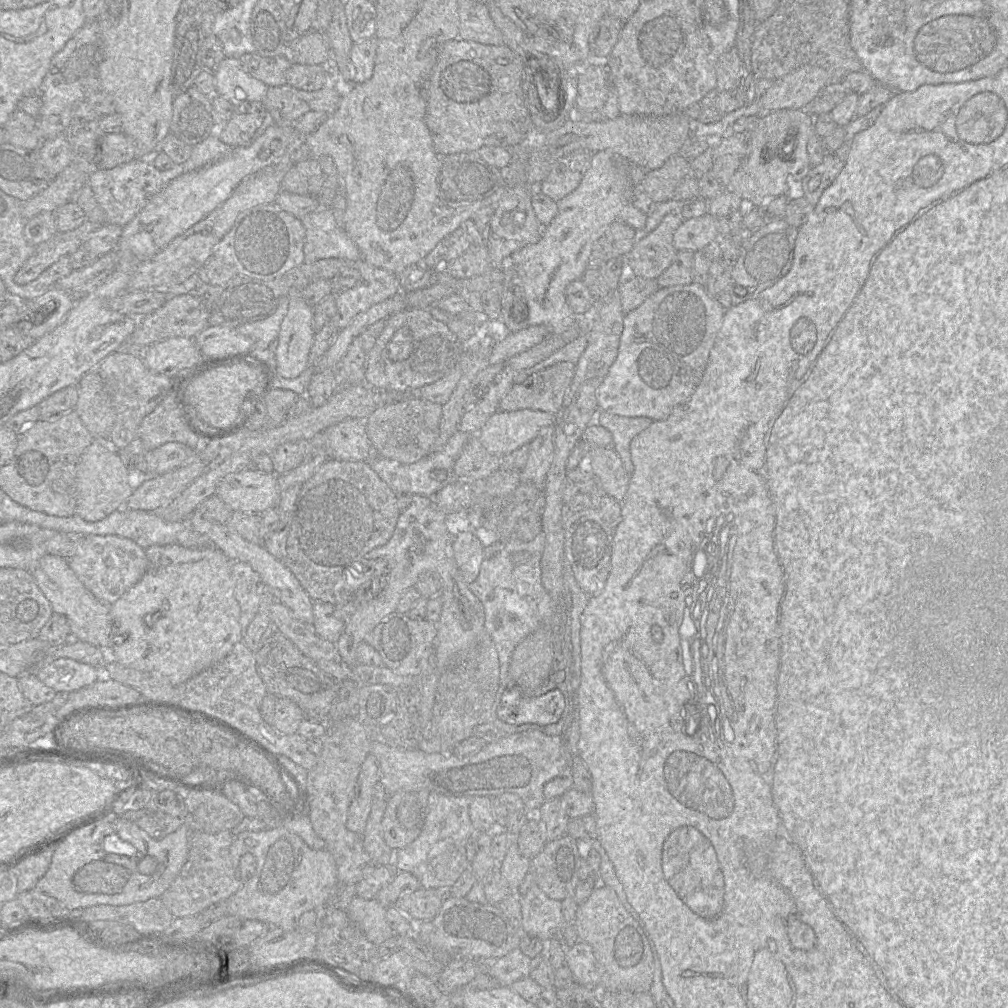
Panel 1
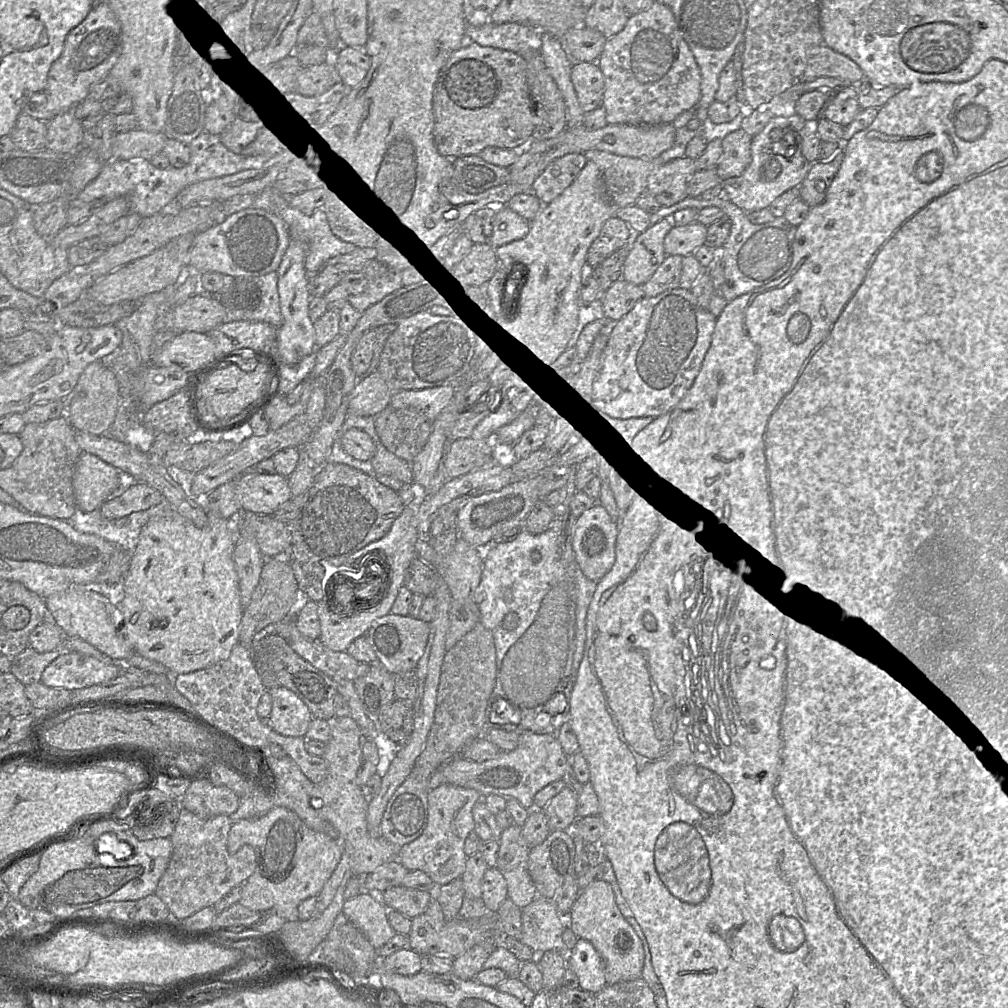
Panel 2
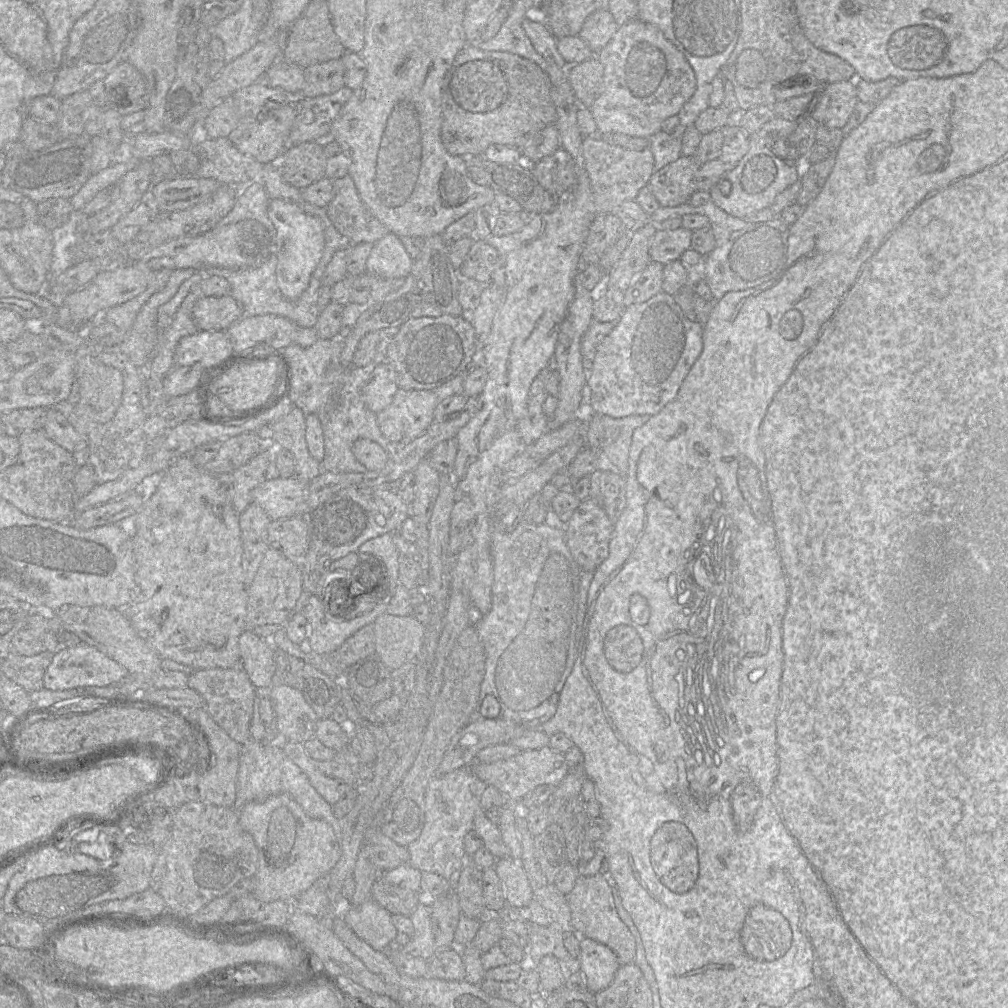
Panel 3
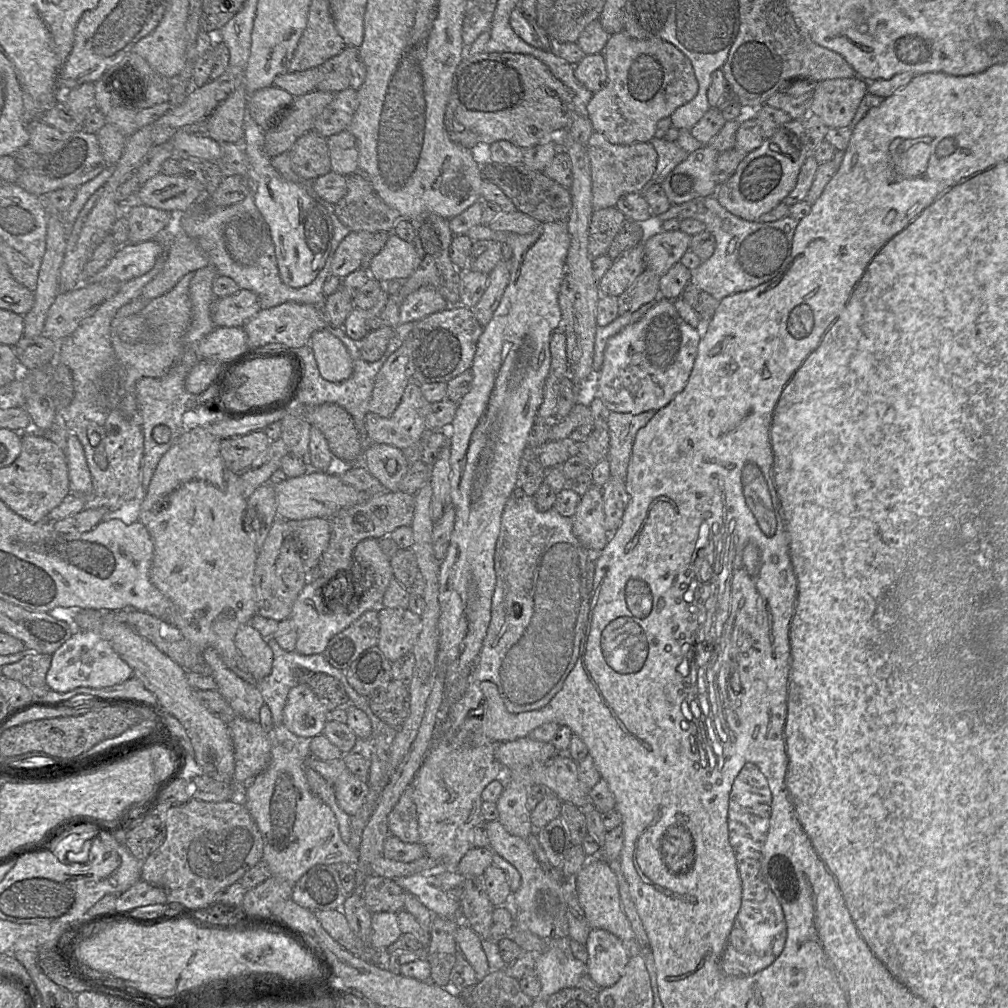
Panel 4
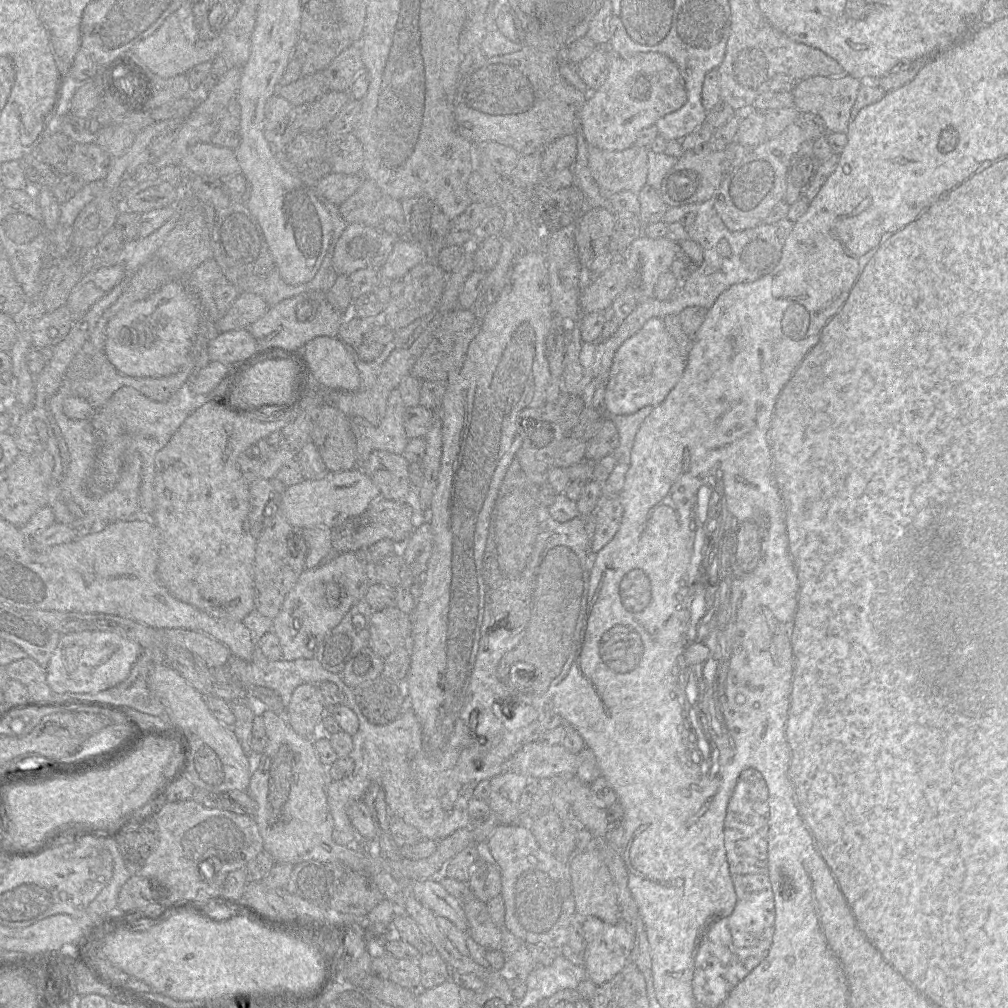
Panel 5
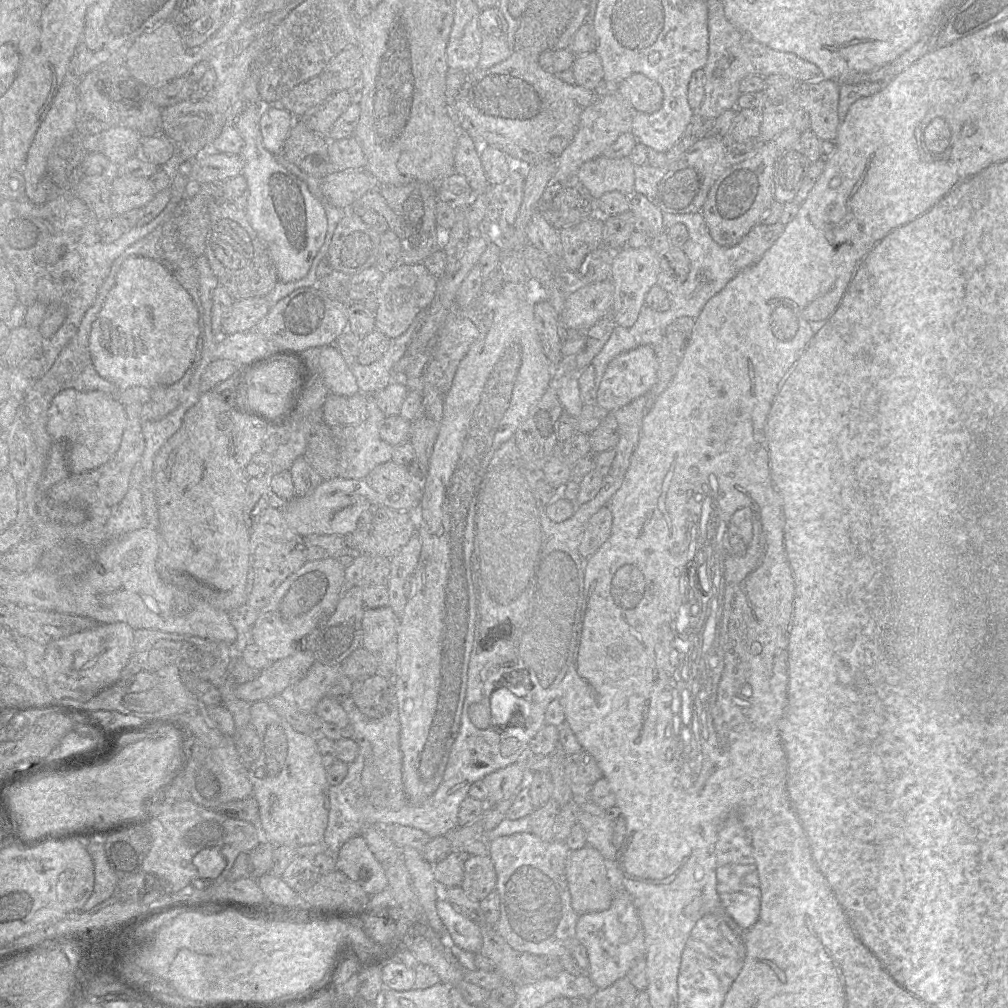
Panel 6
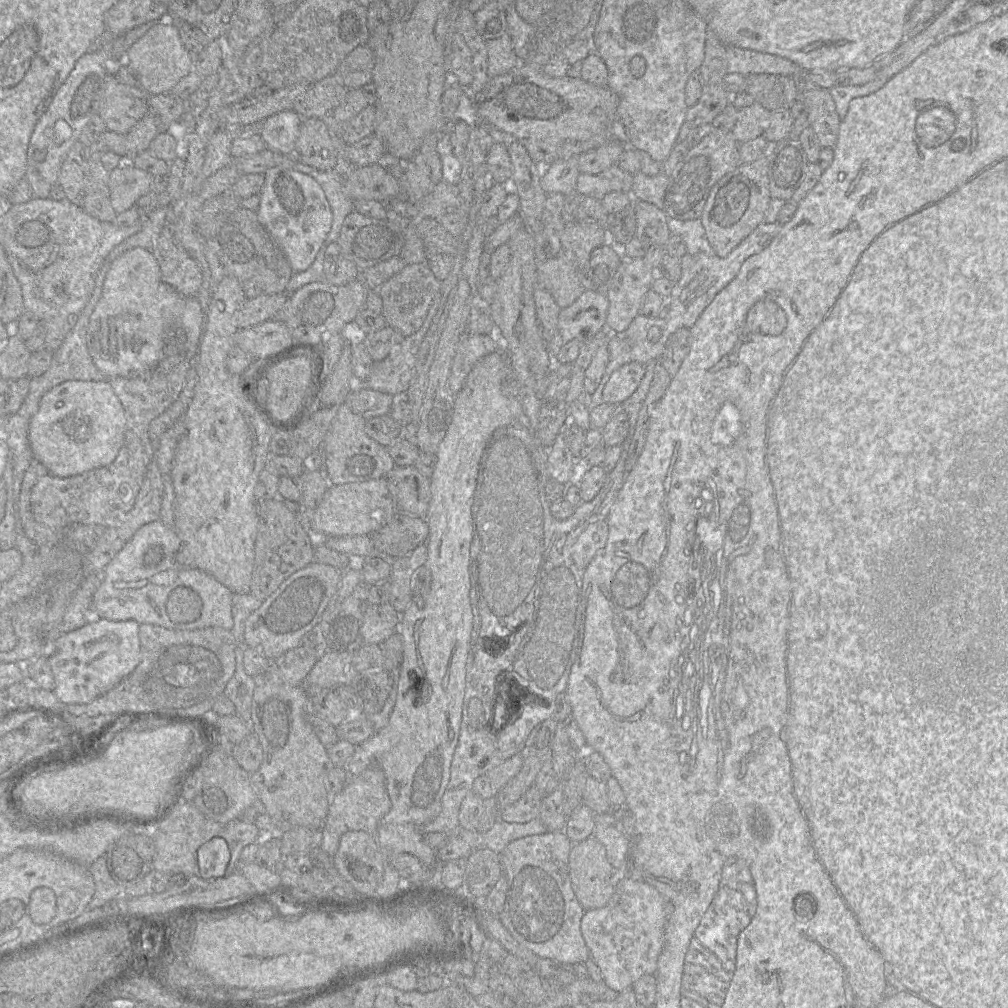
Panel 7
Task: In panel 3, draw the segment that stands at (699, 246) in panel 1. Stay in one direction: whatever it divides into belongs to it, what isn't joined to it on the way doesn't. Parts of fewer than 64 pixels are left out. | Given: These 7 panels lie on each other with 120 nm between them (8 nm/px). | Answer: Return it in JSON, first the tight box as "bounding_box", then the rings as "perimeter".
{"bounding_box":[650,226,693,265],"perimeter":[[[659,226],[650,242],[651,261],[666,265],[679,259],[691,247],[692,234],[693,231],[683,227],[666,230]]]}

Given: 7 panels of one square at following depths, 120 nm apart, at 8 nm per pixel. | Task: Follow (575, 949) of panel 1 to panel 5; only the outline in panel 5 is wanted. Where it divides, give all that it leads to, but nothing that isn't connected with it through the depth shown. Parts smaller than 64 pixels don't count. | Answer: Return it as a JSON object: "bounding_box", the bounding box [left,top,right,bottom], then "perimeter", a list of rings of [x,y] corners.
{"bounding_box":[582,917,634,986],"perimeter":[[[596,917],[583,918],[582,930],[587,943],[583,956],[587,977],[596,986],[604,985],[630,963],[634,934],[630,926],[622,920],[616,924],[608,924]]]}

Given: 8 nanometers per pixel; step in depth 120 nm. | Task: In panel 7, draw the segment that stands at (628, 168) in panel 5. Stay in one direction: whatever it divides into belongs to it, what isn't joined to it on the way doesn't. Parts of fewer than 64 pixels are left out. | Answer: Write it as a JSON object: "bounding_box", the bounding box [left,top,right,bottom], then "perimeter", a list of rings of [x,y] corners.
{"bounding_box":[575,165,633,201],"perimeter":[[[612,165],[596,175],[580,173],[576,181],[575,192],[601,201],[611,192],[630,194],[632,184],[633,175],[617,165]]]}

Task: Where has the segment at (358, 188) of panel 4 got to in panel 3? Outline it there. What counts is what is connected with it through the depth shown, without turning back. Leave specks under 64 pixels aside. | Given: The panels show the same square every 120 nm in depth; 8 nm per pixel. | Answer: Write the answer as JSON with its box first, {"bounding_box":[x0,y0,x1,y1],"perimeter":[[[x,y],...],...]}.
{"bounding_box":[326,175,390,244],"perimeter":[[[349,175],[333,181],[334,196],[326,211],[339,233],[349,238],[353,244],[375,244],[390,233],[362,201]]]}

